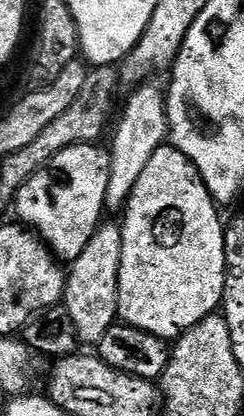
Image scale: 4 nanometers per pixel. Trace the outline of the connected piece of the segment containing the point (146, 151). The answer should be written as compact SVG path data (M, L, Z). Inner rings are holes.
M142 83L126 101L122 109L122 118L113 126L114 142L108 145L110 154L110 178L108 179L108 193L106 195L106 209L121 210L130 197L136 179L140 179L140 171L152 159L155 151L161 147L168 137L166 123L166 99L163 90L158 90L151 83Z

